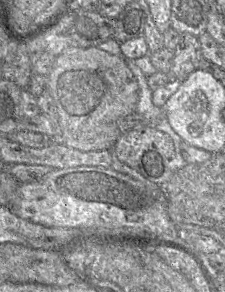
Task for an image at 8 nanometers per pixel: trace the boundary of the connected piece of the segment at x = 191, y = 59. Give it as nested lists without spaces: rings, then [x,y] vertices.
[[[181,33],[180,42],[174,50],[172,78],[183,81],[189,74],[199,69],[202,59],[204,58],[199,37],[190,33]]]

